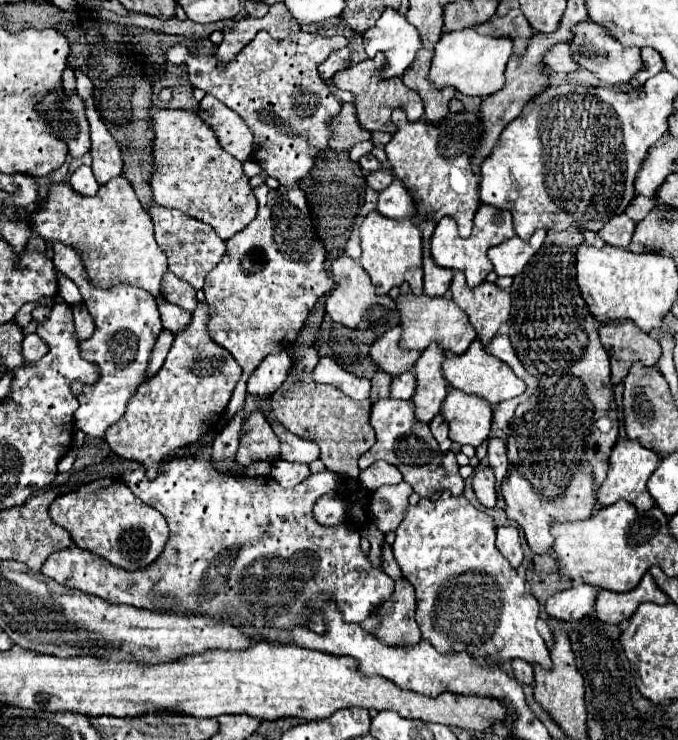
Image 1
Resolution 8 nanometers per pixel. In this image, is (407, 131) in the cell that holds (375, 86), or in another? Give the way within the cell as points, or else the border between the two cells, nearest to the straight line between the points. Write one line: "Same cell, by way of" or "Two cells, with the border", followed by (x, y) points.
Two cells, with the border (392, 135), (396, 134), (396, 130), (398, 130), (391, 119), (392, 112), (395, 109), (403, 108), (410, 122), (417, 122), (423, 119)

